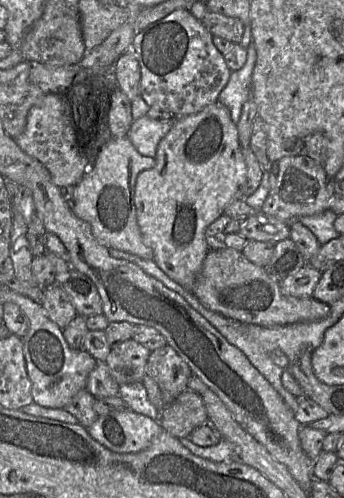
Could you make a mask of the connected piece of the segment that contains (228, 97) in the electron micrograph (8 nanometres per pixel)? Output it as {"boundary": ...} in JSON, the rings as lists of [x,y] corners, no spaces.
{"boundary":[[[244,24],[243,37],[239,44],[247,48],[247,60],[241,69],[231,73],[227,85],[218,97],[218,102],[229,109],[234,123],[239,121],[243,105],[252,99],[252,74],[257,54],[250,24]]]}

